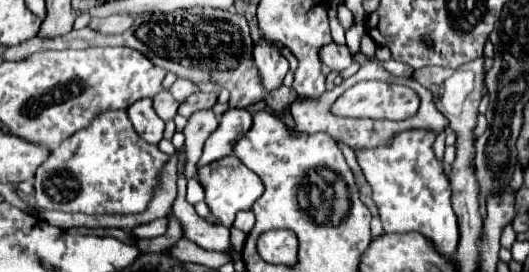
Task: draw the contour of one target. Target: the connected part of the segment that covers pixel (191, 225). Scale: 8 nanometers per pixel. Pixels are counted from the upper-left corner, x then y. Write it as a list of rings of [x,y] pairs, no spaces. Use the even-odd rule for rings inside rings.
[[[184,157],[178,163],[178,197],[174,203],[174,215],[182,223],[182,233],[192,243],[200,245],[208,251],[230,251],[230,233],[222,223],[210,223],[206,219],[200,219],[188,201],[184,201],[186,191],[186,179],[182,177],[182,165]]]

